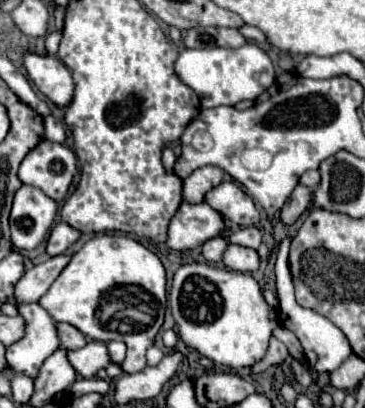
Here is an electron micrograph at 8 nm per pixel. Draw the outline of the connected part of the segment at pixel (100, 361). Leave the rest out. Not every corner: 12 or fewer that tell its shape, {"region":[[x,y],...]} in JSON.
{"region":[[88,343],[69,360],[83,378],[111,363],[105,343]]}

